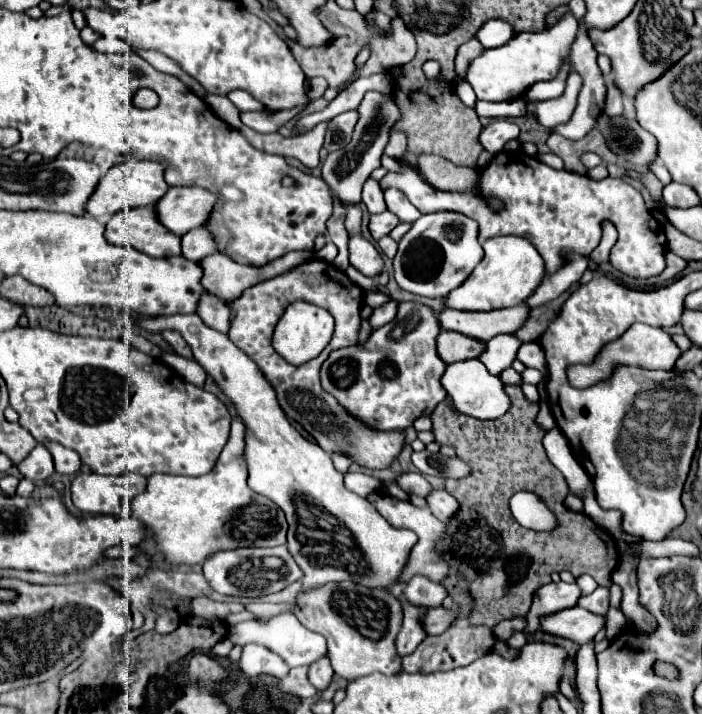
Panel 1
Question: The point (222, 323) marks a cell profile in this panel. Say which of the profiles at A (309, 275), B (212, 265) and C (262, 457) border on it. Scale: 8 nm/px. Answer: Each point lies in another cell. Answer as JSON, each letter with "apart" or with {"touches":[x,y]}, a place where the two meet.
{"A":{"touches":[229,308]},"B":{"touches":[216,295]},"C":{"touches":[209,326]}}

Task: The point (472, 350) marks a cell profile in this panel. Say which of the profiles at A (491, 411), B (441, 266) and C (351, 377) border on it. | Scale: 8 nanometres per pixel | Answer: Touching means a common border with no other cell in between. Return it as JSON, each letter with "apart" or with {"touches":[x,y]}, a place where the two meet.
{"A":{"touches":[462,360]},"B":"apart","C":{"touches":[437,349]}}

